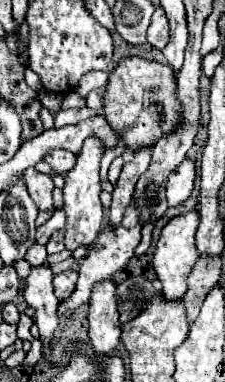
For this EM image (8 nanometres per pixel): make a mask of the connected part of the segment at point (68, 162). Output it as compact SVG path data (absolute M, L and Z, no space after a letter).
M55 150L55 152L47 154L45 162L53 168L55 174L67 174L75 166L75 154L67 152L67 150Z

